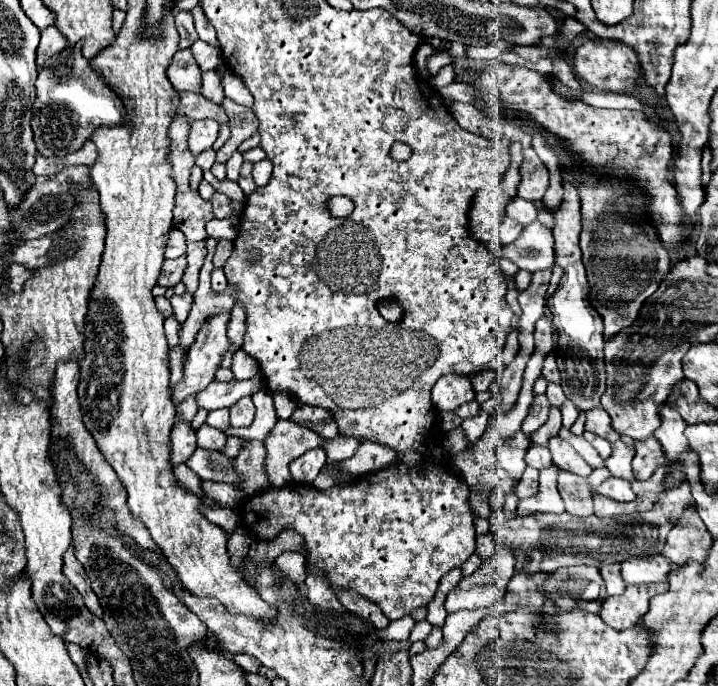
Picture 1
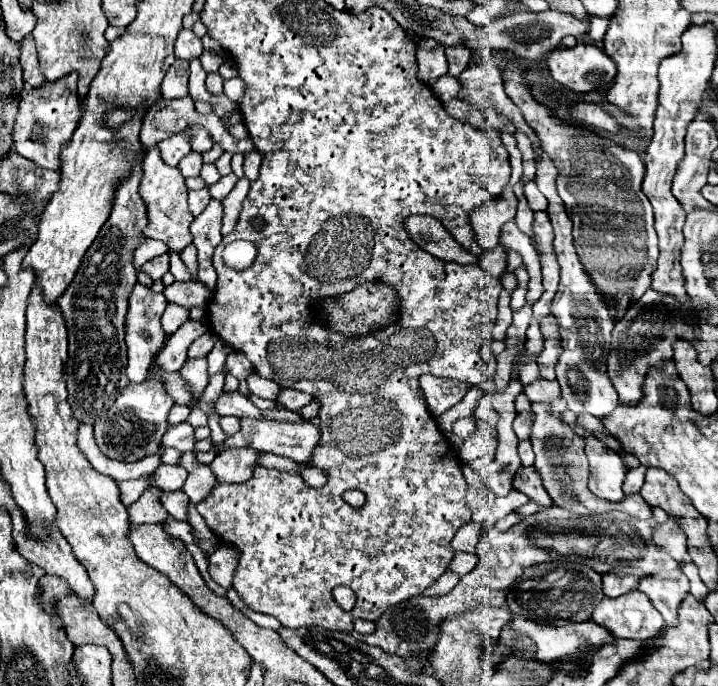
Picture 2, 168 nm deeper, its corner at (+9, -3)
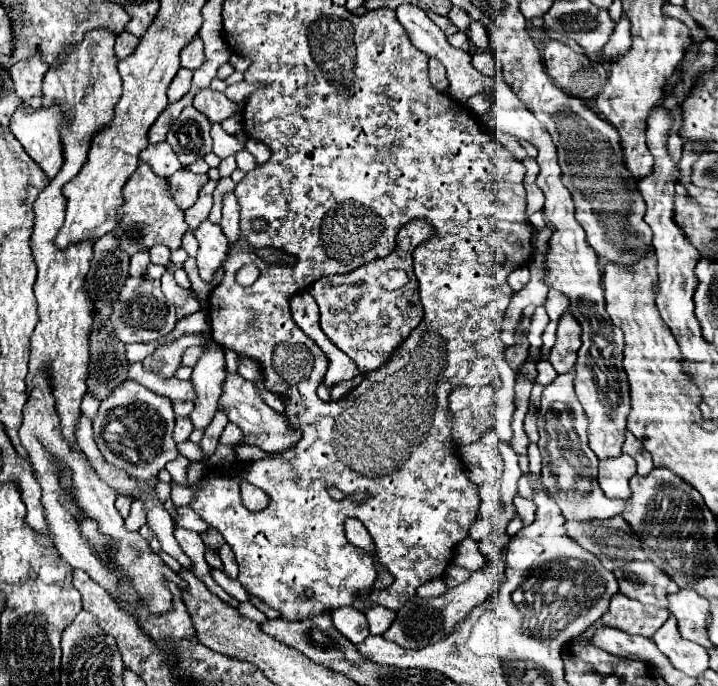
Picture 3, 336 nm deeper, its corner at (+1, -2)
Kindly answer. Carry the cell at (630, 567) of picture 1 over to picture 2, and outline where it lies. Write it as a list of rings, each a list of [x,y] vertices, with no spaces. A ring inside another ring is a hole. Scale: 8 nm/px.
[[[681,569],[671,571],[671,577],[649,575],[639,581],[639,591],[651,599],[667,625],[675,625],[677,607],[689,593],[689,579],[681,573]]]

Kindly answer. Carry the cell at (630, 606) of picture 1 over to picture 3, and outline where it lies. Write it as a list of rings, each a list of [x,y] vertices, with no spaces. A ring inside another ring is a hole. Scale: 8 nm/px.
[[[617,594],[609,602],[609,610],[605,612],[605,616],[601,616],[601,622],[609,628],[617,628],[633,636],[639,634],[639,636],[651,638],[667,618],[669,618],[669,612],[665,608],[645,606],[637,600]]]

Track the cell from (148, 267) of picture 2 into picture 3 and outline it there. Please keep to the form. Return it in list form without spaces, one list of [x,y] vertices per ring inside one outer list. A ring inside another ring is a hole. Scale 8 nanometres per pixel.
[[[155,244],[153,248],[149,248],[149,258],[151,258],[153,264],[165,266],[165,264],[169,262],[169,256],[171,256],[169,248],[165,248],[165,246],[161,246],[161,244]]]

